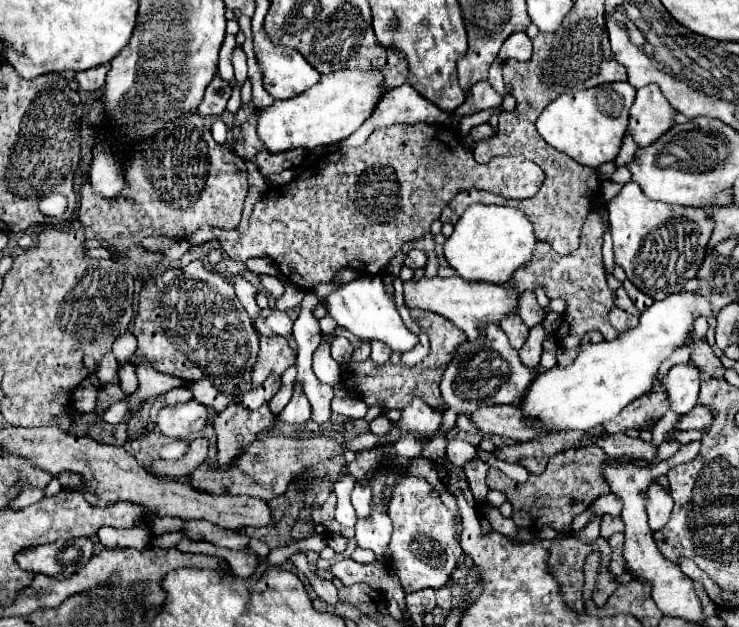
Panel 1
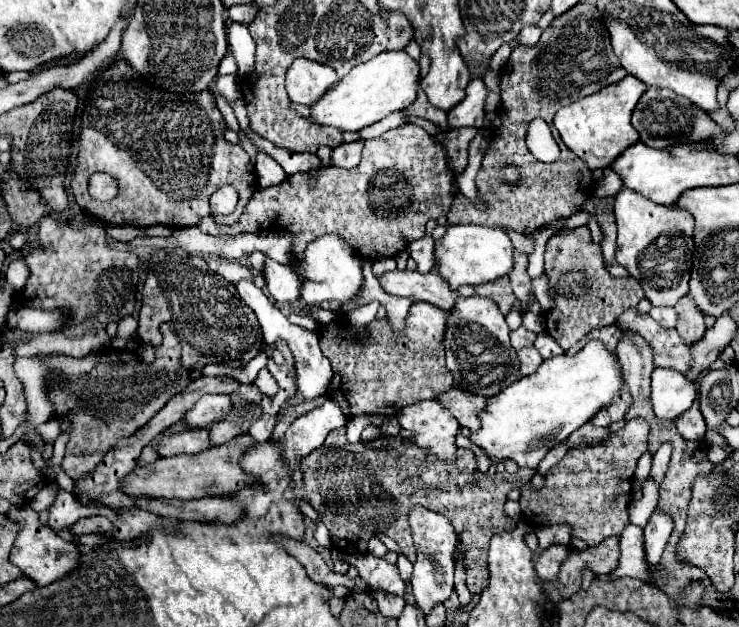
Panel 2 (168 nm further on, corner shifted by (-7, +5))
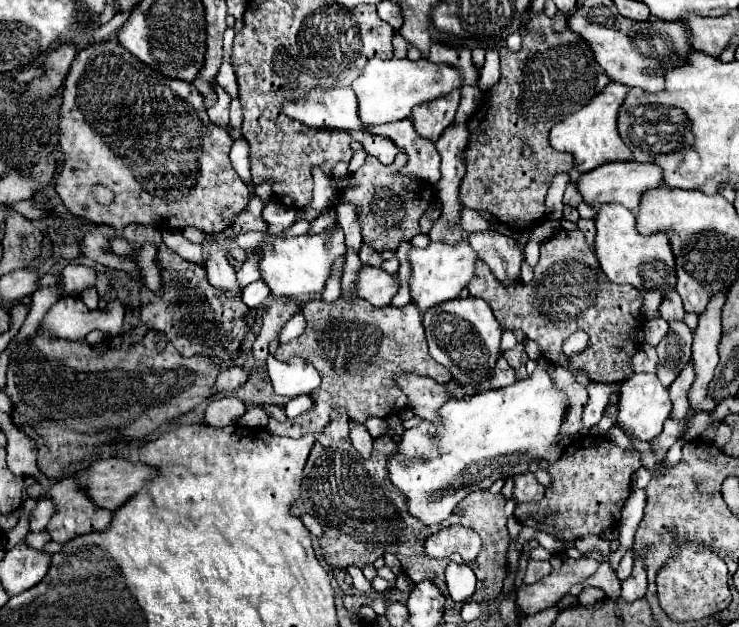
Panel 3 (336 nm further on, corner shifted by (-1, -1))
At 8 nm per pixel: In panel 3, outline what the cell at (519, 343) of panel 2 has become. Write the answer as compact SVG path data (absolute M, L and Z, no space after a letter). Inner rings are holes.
M518 342L514 348L506 350L502 356L504 356L504 358L508 360L508 364L516 370L518 380L522 380L522 378L526 378L526 376L528 376L528 372L526 372L528 356L526 356L526 350L524 350L524 344L522 344L522 342Z

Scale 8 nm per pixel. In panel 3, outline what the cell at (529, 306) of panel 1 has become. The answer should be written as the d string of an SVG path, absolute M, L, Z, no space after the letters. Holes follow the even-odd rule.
M486 230L470 234L468 242L478 252L478 258L490 266L492 274L502 284L516 282L524 262L522 244L518 240L514 240L512 236L504 236L496 230Z

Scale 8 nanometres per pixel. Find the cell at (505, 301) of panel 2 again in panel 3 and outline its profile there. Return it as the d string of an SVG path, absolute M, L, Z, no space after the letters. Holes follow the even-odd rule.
M558 230L540 246L540 260L534 268L534 280L530 284L502 286L490 268L478 260L476 274L468 290L470 296L482 298L490 304L502 328L518 328L526 334L526 338L538 342L542 356L550 362L562 364L566 360L562 342L572 332L584 330L590 340L586 350L572 356L572 368L586 370L594 382L622 382L632 376L630 358L638 346L628 342L628 334L642 322L642 296L634 286L614 284L606 278L580 230Z

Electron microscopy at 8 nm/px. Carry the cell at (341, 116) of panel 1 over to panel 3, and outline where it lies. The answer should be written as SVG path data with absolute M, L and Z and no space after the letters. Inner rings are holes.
M374 58L370 64L366 64L362 76L358 76L352 82L352 90L358 98L358 118L366 126L378 126L388 124L394 120L410 118L410 112L414 106L444 96L446 92L452 92L454 88L462 86L460 74L446 64L434 64L430 60L420 58L418 62L412 62L408 58Z

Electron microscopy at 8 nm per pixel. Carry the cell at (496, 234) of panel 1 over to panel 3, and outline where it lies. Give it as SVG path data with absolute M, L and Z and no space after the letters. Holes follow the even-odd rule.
M460 240L458 244L442 244L442 242L430 242L428 248L412 248L408 254L412 274L410 274L410 292L414 304L426 312L436 304L442 304L446 300L454 300L460 296L460 290L468 286L468 282L474 276L476 268L476 252L470 248L468 240Z

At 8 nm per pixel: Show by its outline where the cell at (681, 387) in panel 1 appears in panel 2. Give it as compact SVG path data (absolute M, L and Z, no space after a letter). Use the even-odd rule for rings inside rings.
M656 368L650 380L652 380L650 402L658 420L662 422L676 420L684 410L688 410L688 406L692 406L696 388L684 378L684 374L676 370Z

